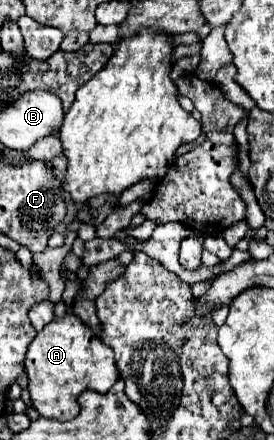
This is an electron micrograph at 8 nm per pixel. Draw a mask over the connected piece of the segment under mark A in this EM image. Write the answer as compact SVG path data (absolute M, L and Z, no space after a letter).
M74 314L52 320L48 326L44 326L42 332L36 334L28 346L24 366L28 374L28 392L32 406L40 412L40 416L54 420L70 420L78 416L80 406L76 398L84 390L106 394L118 380L112 350L100 338L96 338L94 332L84 326L82 320Z

